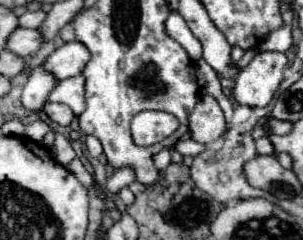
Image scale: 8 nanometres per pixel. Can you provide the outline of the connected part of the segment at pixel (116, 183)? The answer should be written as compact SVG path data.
M123 166L123 170L117 170L109 182L107 182L107 190L109 192L119 192L121 188L129 186L131 182L135 182L135 174L131 174L131 170L127 170L127 166Z

